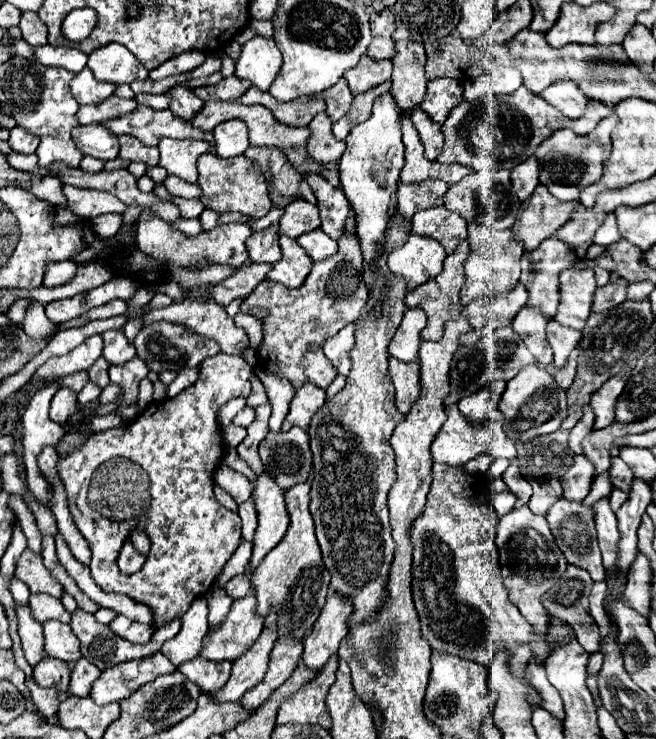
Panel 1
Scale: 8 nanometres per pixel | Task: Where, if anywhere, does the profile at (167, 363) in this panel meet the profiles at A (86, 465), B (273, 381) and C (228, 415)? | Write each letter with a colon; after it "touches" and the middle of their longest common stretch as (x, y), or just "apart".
A: touches (209, 357)
B: apart
C: apart

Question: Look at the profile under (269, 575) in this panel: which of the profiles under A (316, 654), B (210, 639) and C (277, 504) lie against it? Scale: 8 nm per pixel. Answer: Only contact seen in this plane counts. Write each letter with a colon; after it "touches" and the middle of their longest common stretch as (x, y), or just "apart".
A: touches (318, 617)
B: touches (255, 606)
C: touches (282, 537)

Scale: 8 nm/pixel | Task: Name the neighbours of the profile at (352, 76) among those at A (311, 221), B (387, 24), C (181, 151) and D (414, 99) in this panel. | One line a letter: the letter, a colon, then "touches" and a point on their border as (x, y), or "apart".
A: apart
B: touches (377, 59)
C: apart
D: touches (392, 69)

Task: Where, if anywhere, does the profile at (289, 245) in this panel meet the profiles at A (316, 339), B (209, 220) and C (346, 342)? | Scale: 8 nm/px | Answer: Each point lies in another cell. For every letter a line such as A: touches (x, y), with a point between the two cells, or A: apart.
A: touches (290, 287)
B: apart
C: apart

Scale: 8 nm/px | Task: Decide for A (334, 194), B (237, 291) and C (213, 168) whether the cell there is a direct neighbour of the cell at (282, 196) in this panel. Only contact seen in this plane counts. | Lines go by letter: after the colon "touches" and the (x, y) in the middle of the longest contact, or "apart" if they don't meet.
A: touches (311, 189)
B: apart
C: touches (263, 175)

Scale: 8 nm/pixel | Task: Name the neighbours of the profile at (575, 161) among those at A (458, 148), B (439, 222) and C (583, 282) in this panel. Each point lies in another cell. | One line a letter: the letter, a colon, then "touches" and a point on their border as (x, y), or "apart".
A: touches (572, 131)
B: apart
C: apart

